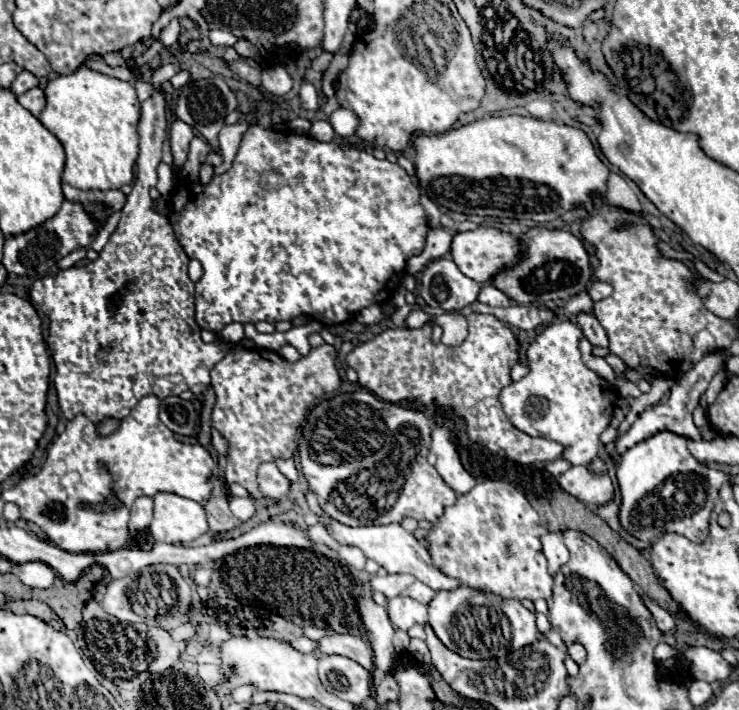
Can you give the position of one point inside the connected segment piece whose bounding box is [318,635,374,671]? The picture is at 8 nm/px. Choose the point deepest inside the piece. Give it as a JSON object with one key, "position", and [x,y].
{"position":[356,648]}

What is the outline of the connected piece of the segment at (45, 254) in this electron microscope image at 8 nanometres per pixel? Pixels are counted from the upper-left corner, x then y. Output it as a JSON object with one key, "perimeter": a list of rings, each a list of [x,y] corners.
{"perimeter":[[[64,201],[62,209],[48,219],[46,223],[42,223],[40,227],[18,235],[18,237],[8,237],[4,243],[4,257],[2,257],[2,265],[6,267],[8,273],[16,273],[16,275],[34,275],[34,277],[44,277],[46,271],[54,269],[56,263],[66,257],[68,253],[72,253],[76,247],[86,247],[92,243],[94,239],[94,221],[90,219],[90,215],[82,209],[82,205],[78,203],[70,203]]]}

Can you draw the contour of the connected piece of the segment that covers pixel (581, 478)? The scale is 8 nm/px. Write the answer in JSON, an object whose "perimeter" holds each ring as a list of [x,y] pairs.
{"perimeter":[[[586,465],[570,467],[556,481],[566,493],[574,495],[578,501],[590,503],[596,507],[608,503],[614,497],[614,485],[612,485],[608,473],[594,475],[586,469]]]}

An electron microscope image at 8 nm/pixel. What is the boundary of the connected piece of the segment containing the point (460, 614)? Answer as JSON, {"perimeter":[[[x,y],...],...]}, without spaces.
{"perimeter":[[[458,587],[454,591],[438,591],[428,603],[430,627],[436,637],[454,653],[468,659],[498,659],[514,649],[530,645],[538,639],[534,613],[518,599],[504,599],[496,593]]]}

